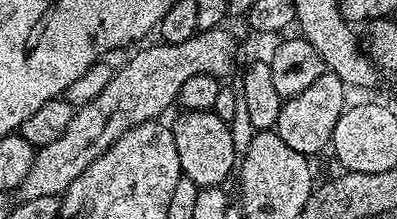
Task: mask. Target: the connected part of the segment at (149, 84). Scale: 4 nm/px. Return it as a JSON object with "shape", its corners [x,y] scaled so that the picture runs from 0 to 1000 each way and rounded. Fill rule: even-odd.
{"shape":[[[572,128],[506,132],[469,196],[446,205],[365,201],[345,219],[332,265],[305,315],[282,338],[277,379],[257,411],[247,452],[199,484],[176,543],[176,580],[136,653],[116,653],[88,685],[83,753],[73,795],[55,817],[45,881],[58,913],[98,900],[151,900],[171,868],[176,836],[237,744],[327,580],[348,580],[370,553],[411,539],[423,493],[443,479],[448,416],[469,361],[489,342],[572,356],[594,279],[594,187],[572,151]]]}

